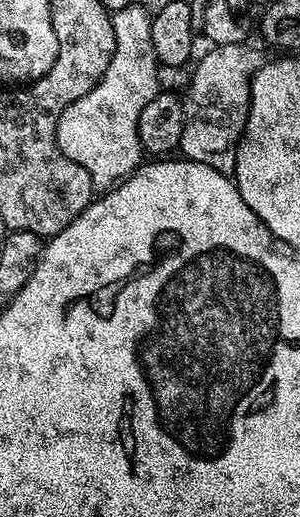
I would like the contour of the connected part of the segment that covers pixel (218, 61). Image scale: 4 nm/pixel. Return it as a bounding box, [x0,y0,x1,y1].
[181,42,264,176]

